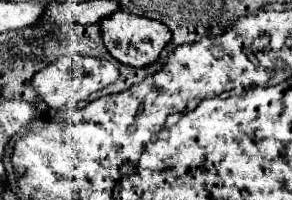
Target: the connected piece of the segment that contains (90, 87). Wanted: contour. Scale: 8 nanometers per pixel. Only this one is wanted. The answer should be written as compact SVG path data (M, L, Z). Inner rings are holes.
M74 54L74 56L62 56L56 62L42 68L40 72L36 72L32 78L32 86L50 108L62 108L62 106L76 108L80 102L88 100L94 92L112 84L116 78L118 78L118 68L110 60Z

